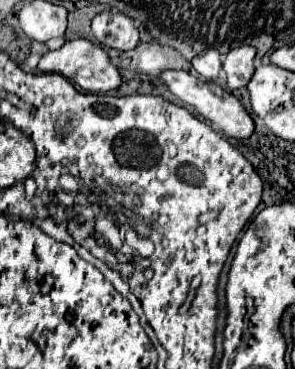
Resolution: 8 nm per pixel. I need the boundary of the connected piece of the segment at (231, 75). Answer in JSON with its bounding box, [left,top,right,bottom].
[223,46,255,90]

